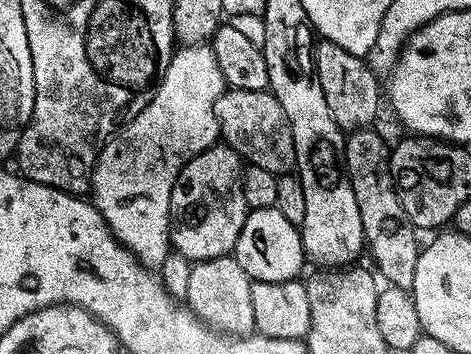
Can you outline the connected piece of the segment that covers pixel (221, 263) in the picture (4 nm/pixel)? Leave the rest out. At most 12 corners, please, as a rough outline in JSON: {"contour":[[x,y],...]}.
{"contour":[[233,256],[191,265],[185,301],[227,336],[254,330],[251,281]]}

